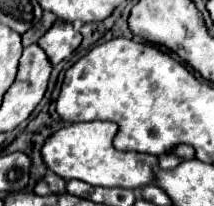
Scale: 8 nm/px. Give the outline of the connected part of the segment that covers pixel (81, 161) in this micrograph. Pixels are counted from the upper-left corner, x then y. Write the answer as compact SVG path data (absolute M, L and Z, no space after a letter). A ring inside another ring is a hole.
M81 122L61 128L41 148L43 160L51 172L65 180L81 180L91 186L119 186L119 188L143 188L155 182L157 158L139 152L121 152L113 146L113 138L119 126L115 122Z

